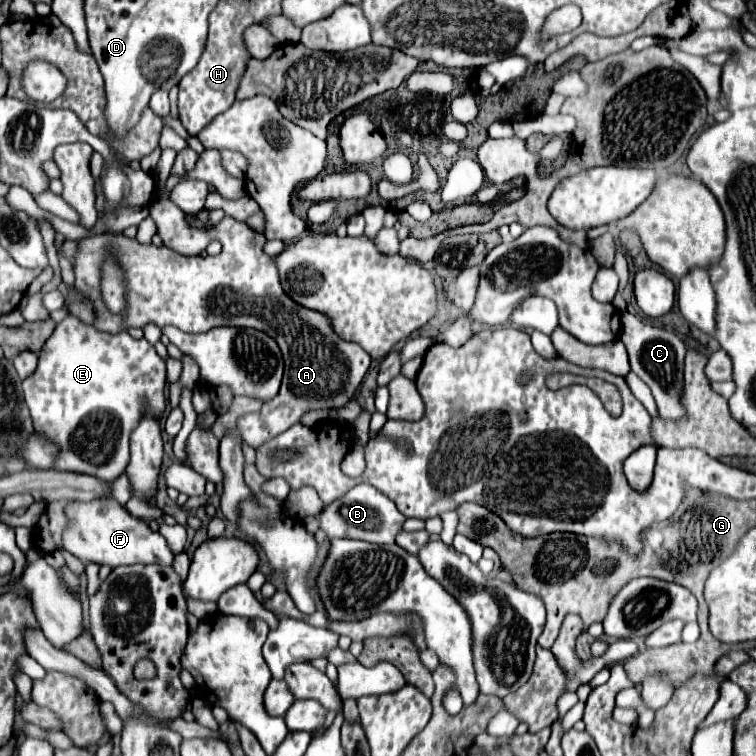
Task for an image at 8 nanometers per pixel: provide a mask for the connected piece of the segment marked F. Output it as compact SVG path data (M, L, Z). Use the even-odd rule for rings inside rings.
M103 498L103 502L79 502L73 500L67 506L71 514L71 530L63 534L63 546L67 552L83 562L93 562L99 566L125 566L125 564L171 564L173 554L159 532L153 532L147 522L131 516L125 506L115 498Z

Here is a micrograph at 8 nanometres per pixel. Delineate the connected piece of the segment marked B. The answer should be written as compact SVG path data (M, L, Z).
M357 484L345 496L337 498L335 502L327 504L315 520L319 522L319 530L327 534L327 538L359 538L375 544L393 544L395 534L401 530L405 516L397 510L395 502L391 502L381 490L371 484Z

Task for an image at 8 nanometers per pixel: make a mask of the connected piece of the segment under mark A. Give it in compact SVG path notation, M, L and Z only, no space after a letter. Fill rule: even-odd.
M225 216L219 224L213 226L213 236L223 244L223 250L217 256L183 256L167 246L153 246L153 244L141 244L137 238L128 238L123 233L104 233L89 238L77 240L77 252L73 256L73 272L75 272L75 288L83 290L83 294L91 294L95 298L95 306L99 306L99 322L95 322L97 330L105 332L121 332L125 328L143 328L147 324L157 324L159 328L165 326L175 326L183 332L189 334L203 334L209 332L211 328L219 326L235 326L235 328L255 328L259 332L265 332L271 336L283 354L285 360L285 374L281 382L279 394L263 404L263 408L255 414L247 414L239 420L239 432L243 438L247 438L247 444L251 448L259 448L271 438L283 434L287 428L293 424L299 424L305 412L309 410L329 410L329 422L337 422L337 410L343 408L359 388L365 372L369 370L371 356L355 342L343 340L333 324L331 318L317 310L309 310L297 302L293 302L285 290L281 288L279 282L279 272L277 264L271 256L263 252L263 246L267 238L263 234L257 234L251 230L245 222L235 220L233 216ZM107 254L115 254L119 260L125 278L129 282L129 302L131 302L131 314L127 316L127 326L119 326L107 310L103 310L103 301L101 298L101 268L103 260Z

